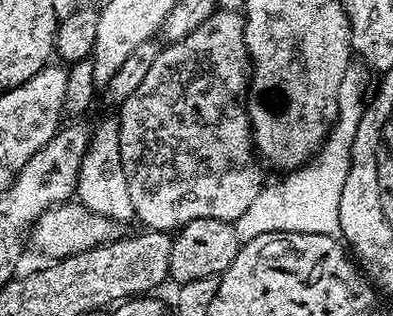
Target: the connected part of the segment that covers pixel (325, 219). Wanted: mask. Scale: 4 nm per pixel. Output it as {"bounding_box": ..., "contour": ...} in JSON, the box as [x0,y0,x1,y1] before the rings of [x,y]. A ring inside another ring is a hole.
{"bounding_box":[233,66,368,241],"contour":[[[351,66],[344,74],[338,95],[338,120],[330,128],[326,141],[313,160],[287,171],[283,180],[275,184],[267,183],[260,194],[256,194],[252,206],[248,206],[248,210],[244,210],[244,214],[233,221],[238,241],[260,238],[260,234],[269,232],[303,232],[341,237],[340,194],[344,194],[344,182],[348,178],[352,158],[352,142],[356,142],[356,130],[360,130],[360,118],[366,112],[368,103],[366,80],[361,71],[361,67]]]}

